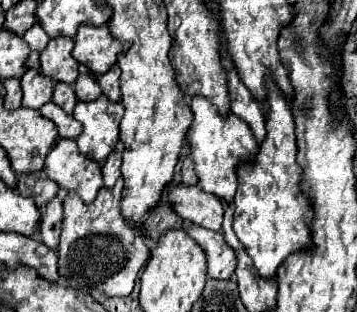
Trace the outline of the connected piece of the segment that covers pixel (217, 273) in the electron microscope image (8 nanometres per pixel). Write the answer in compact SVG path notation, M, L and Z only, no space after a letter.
M191 225L187 233L205 249L209 277L231 279L235 273L235 267L237 267L237 257L235 257L235 251L225 243L223 233L209 231L209 229L197 227L197 225Z

